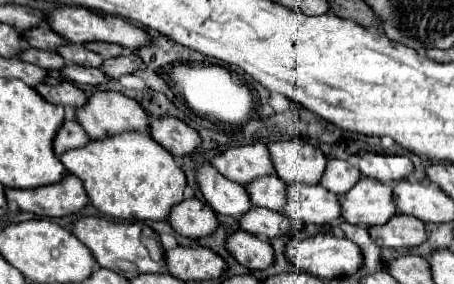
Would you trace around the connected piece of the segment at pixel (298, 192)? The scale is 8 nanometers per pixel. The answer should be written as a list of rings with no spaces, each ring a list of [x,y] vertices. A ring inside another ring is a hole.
[[[299,182],[291,184],[285,214],[291,220],[319,226],[343,220],[337,194],[325,190],[319,184],[317,186],[301,186]]]

